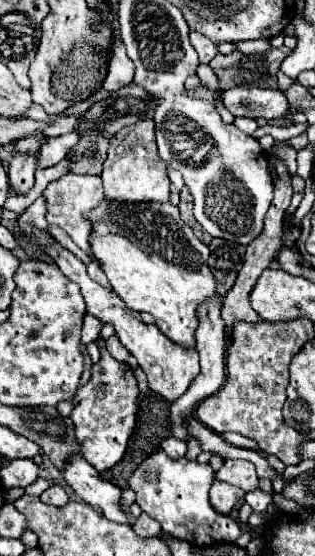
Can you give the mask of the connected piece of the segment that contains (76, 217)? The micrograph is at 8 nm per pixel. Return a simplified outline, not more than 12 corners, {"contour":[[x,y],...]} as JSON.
{"contour":[[98,175],[48,183],[46,221],[90,255],[86,211],[104,201]]}

